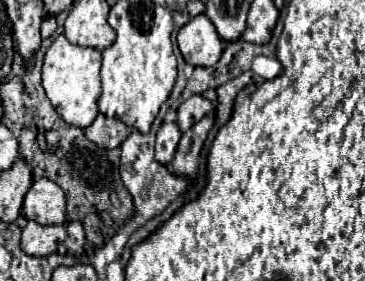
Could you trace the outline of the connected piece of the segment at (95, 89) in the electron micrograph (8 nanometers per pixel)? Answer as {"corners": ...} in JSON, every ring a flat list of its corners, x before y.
{"corners":[[63,34,57,36,57,40,47,48,45,58,43,58,43,70,41,70,43,88,45,88,47,98,51,100,53,108,59,112,59,116,67,124,87,128,99,114,99,110,97,110,97,98,101,94,99,68,101,68,99,50,73,46]]}

